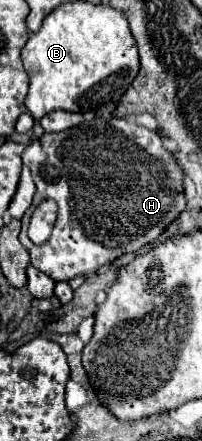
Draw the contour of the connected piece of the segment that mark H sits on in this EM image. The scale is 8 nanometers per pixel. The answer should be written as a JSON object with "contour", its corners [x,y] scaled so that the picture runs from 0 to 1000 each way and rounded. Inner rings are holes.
{"contour":[[[470,270],[302,302],[223,302],[114,342],[114,374],[144,379],[183,433],[163,465],[104,497],[114,515],[94,542],[153,578],[153,601],[203,610],[272,637],[342,637],[381,624],[460,619],[480,605],[530,601],[619,574],[688,569],[708,556],[767,546],[807,528],[807,519],[916,474],[896,424],[906,392],[876,379],[856,351],[807,333],[807,311],[777,297],[639,283],[619,270]],[[223,447],[282,456],[292,488],[252,537],[213,556],[173,556],[134,537],[134,515],[173,469]]]}

